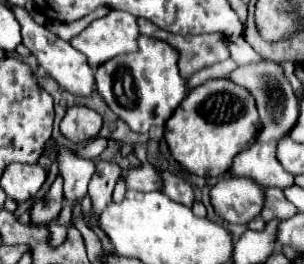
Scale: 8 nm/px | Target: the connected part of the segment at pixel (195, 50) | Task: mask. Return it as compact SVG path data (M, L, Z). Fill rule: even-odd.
M138 18L140 34L154 36L158 40L166 40L170 46L174 46L180 54L178 68L184 78L192 76L194 72L212 66L216 62L222 62L228 58L228 40L220 34L200 34L200 36L172 36L170 32L160 30L156 24L148 22L146 18Z

